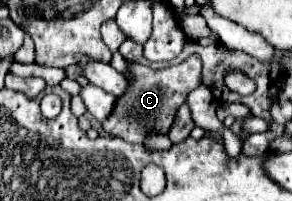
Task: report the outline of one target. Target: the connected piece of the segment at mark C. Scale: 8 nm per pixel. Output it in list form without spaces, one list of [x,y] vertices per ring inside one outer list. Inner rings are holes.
[[[192,55],[182,65],[174,65],[162,71],[154,71],[144,65],[130,65],[134,81],[130,81],[130,89],[124,97],[118,99],[112,115],[102,123],[102,129],[112,137],[120,137],[128,143],[144,143],[150,131],[168,133],[174,123],[176,109],[186,101],[186,95],[200,85],[202,63],[196,55]]]

